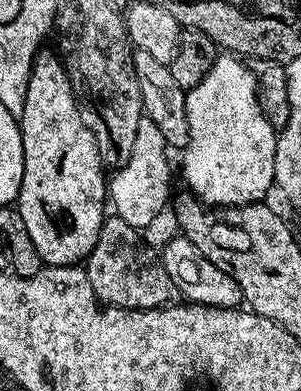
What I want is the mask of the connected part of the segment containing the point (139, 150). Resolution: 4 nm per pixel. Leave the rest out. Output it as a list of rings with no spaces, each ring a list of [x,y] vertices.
[[[143,118],[140,126],[136,126],[136,142],[132,146],[132,154],[117,169],[115,176],[108,180],[108,200],[112,205],[113,215],[119,216],[128,226],[139,230],[146,227],[161,214],[167,211],[172,200],[170,192],[170,160],[164,142],[164,134],[160,134],[156,122]]]

